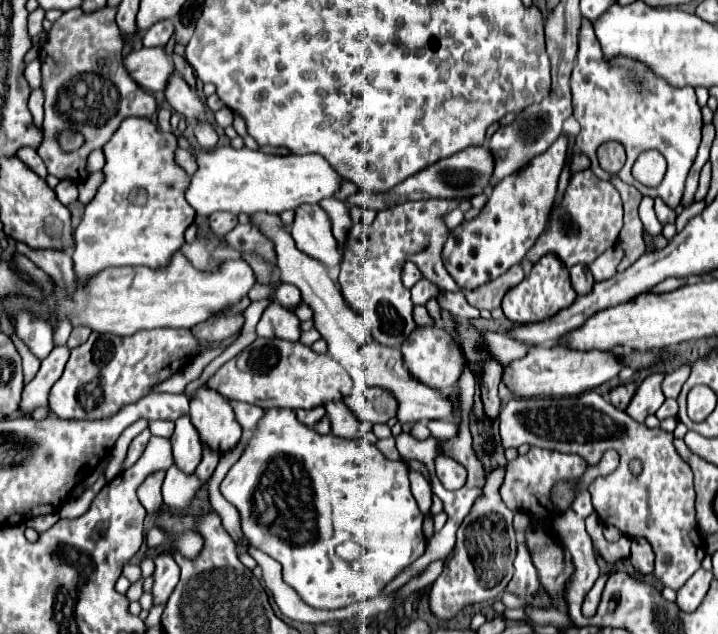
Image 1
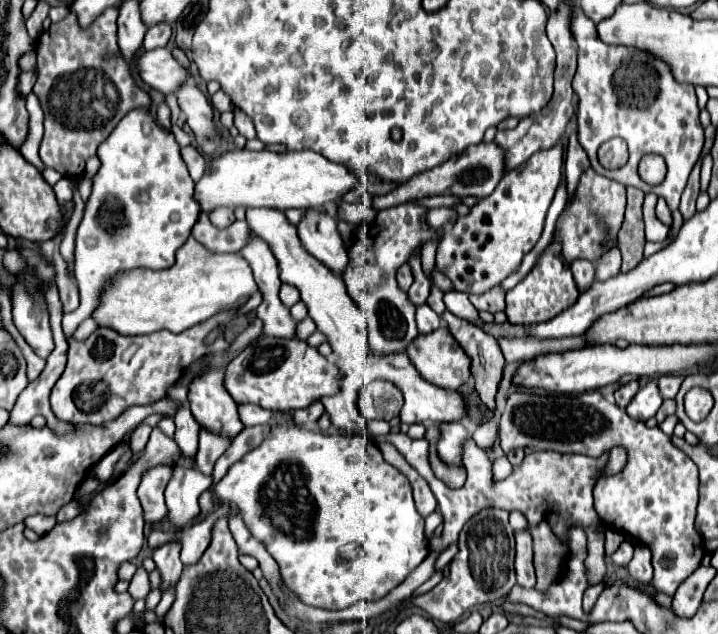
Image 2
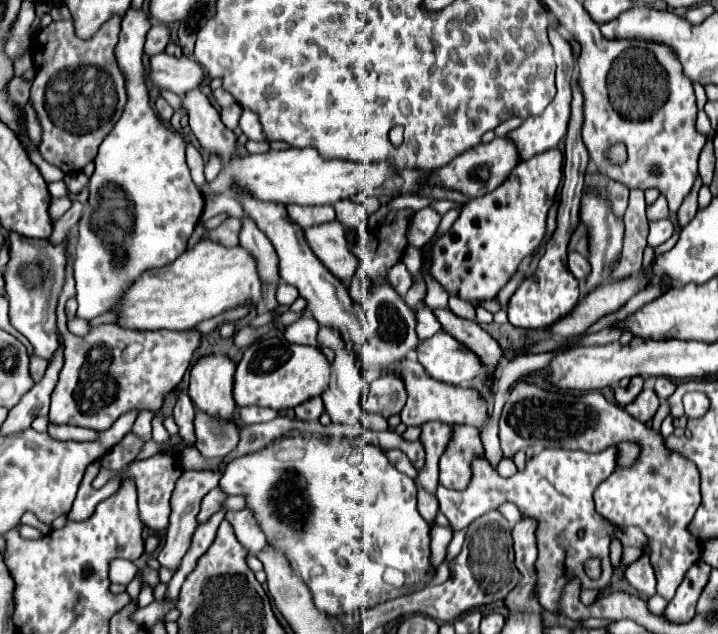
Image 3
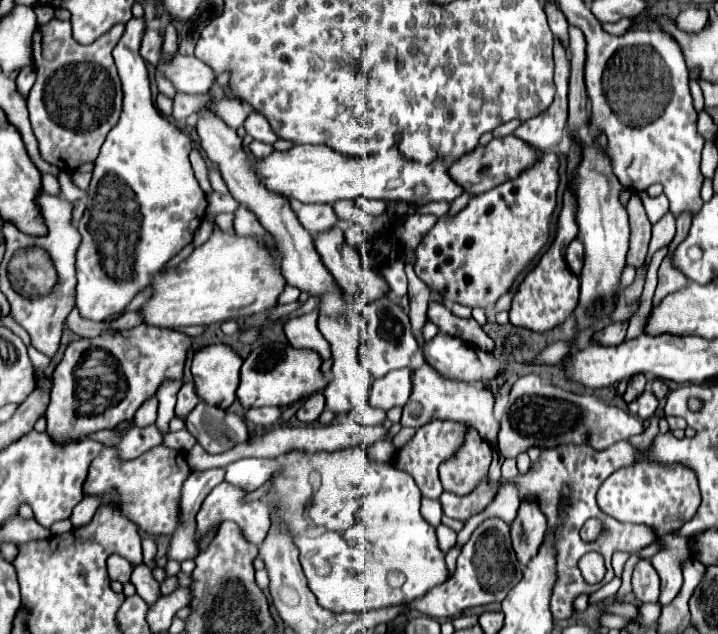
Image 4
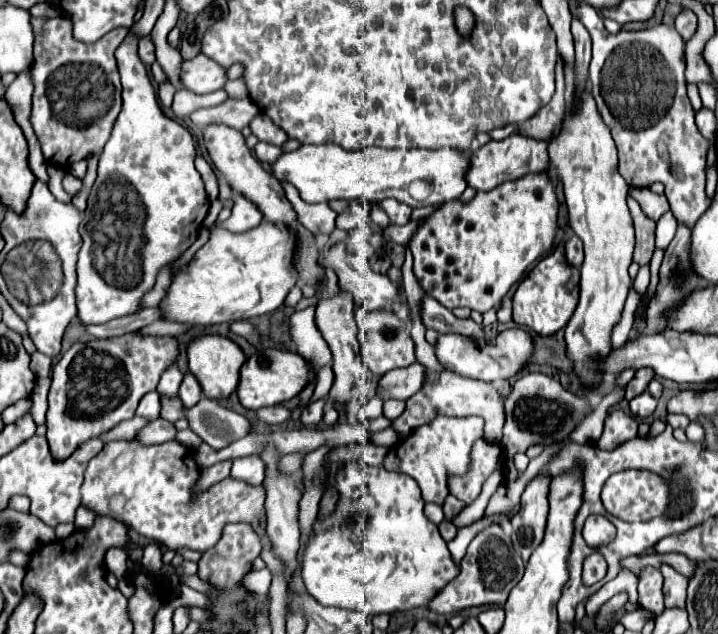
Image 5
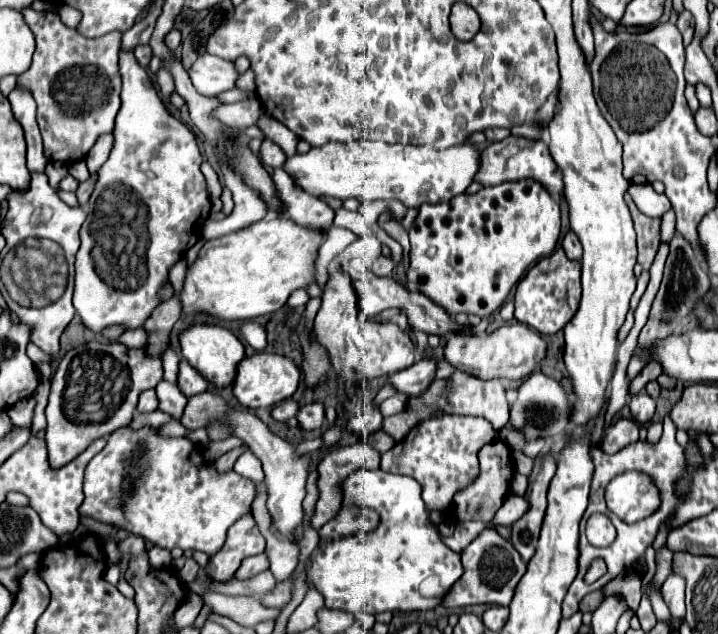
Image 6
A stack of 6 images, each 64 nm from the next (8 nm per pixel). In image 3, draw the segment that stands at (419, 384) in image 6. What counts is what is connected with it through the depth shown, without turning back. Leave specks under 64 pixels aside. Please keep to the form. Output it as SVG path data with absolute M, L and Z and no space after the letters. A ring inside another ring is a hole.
M384 374L378 380L374 380L362 398L362 408L368 414L380 414L384 418L390 418L394 414L400 414L406 402L406 390L402 380L396 374Z

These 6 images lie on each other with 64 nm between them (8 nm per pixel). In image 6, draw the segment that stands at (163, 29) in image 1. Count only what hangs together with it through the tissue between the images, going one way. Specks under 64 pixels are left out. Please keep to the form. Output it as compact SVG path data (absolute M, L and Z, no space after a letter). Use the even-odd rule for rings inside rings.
M140 44L140 46L136 46L134 54L136 54L136 58L138 58L140 66L148 68L148 64L150 64L150 60L152 60L152 48L150 48L148 44Z

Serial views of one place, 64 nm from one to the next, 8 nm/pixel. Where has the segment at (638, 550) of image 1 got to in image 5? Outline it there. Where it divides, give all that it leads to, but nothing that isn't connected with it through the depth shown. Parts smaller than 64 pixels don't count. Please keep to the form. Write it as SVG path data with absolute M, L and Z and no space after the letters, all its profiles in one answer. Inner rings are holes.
M646 566L638 574L638 604L644 608L650 608L656 614L660 614L664 610L662 574L658 568Z

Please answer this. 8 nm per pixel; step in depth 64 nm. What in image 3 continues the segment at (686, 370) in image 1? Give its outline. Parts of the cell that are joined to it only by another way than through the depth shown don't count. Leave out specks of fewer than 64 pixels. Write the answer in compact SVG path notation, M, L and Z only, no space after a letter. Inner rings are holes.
M656 378L654 390L656 390L656 394L658 394L660 400L666 400L666 398L670 398L670 396L674 394L676 384L674 384L670 378Z

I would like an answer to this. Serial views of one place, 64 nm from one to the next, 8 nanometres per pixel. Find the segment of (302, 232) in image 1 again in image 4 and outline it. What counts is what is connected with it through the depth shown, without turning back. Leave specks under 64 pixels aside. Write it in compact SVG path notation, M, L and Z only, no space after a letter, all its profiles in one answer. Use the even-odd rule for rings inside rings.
M334 226L334 228L326 230L326 232L320 232L320 234L312 236L312 238L314 238L314 246L316 246L316 250L318 250L318 254L320 254L322 262L324 262L324 266L330 270L330 274L334 276L336 284L344 290L344 294L356 296L358 290L360 290L360 292L364 294L366 302L374 302L374 300L378 300L380 296L388 294L386 282L380 280L380 276L378 276L376 270L368 270L368 268L362 264L360 252L344 242L344 232L342 232L338 226Z

